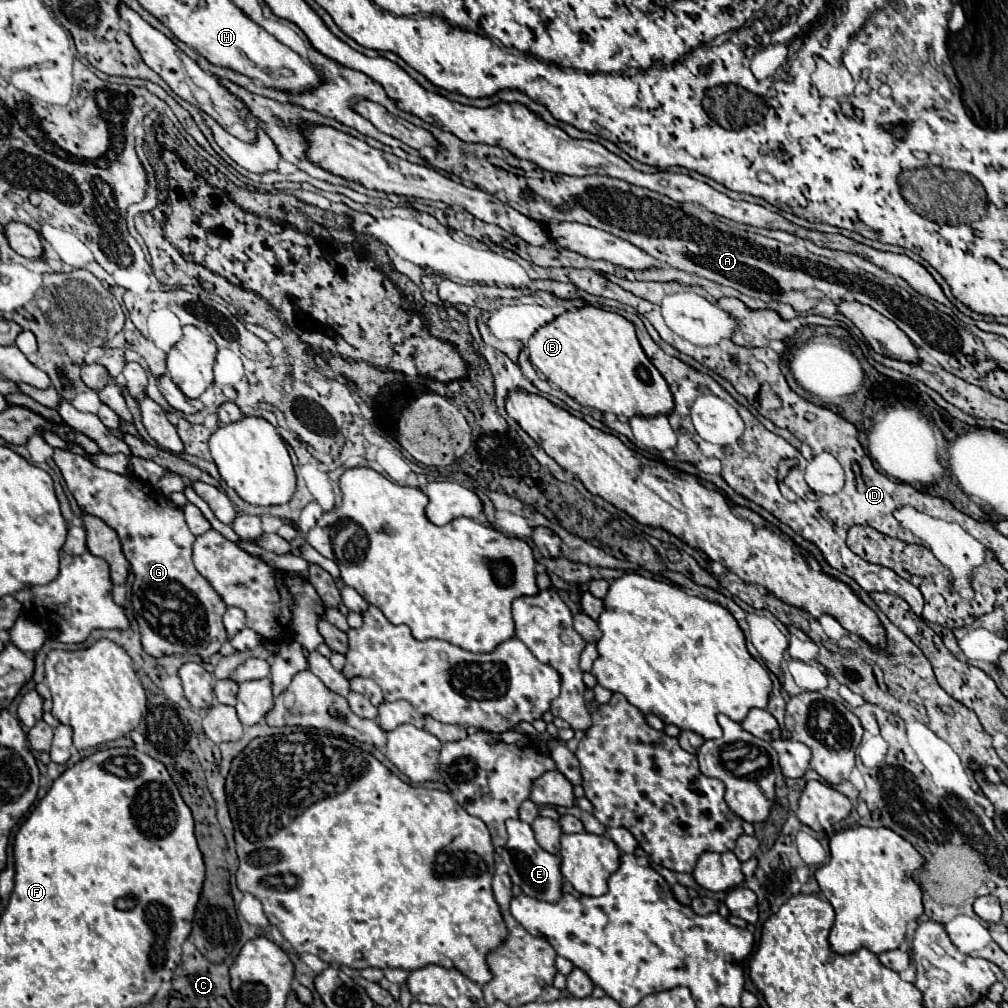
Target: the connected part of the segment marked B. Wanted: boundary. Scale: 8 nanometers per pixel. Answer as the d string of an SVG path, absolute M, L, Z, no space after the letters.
M584 305L578 309L564 311L554 321L542 325L528 339L528 351L530 351L530 363L538 371L542 371L548 377L548 381L556 383L580 405L588 405L598 411L606 411L612 415L624 415L624 417L658 415L658 413L668 415L674 407L666 381L656 371L656 367L650 363L650 359L646 359L646 355L636 339L634 325L614 311L604 311L594 305Z

